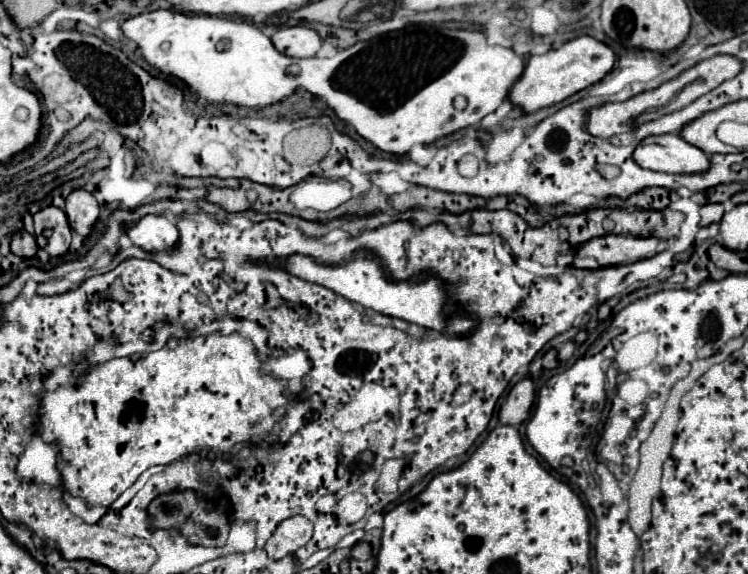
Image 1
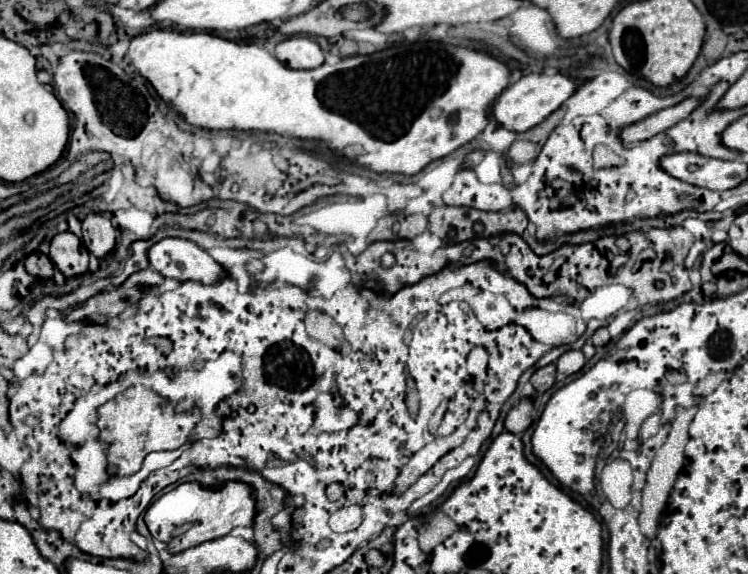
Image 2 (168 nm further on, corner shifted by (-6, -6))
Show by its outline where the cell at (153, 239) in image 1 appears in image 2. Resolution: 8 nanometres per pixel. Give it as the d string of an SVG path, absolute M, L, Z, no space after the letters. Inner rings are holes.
M167 237L149 249L151 267L163 277L183 281L197 281L203 285L217 285L229 271L217 263L205 249L185 239Z

